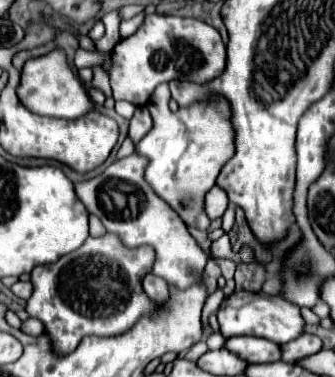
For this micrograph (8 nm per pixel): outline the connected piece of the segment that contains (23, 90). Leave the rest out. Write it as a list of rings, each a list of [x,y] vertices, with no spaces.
[[[55,49],[53,53],[37,59],[29,59],[23,65],[21,71],[21,83],[17,87],[19,101],[33,113],[39,113],[43,117],[63,117],[63,119],[77,119],[83,117],[89,109],[93,109],[93,103],[83,89],[77,75],[67,65],[65,53],[61,49]]]

